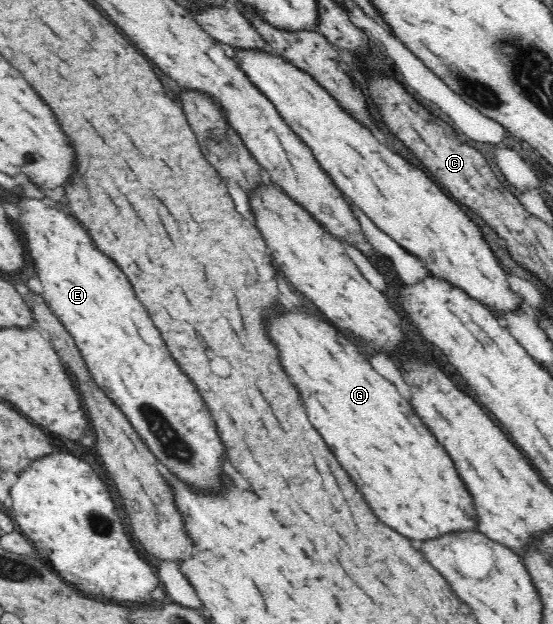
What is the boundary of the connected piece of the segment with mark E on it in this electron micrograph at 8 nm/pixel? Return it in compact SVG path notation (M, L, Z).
M24 195L16 205L22 211L16 223L42 281L43 298L75 339L96 384L128 415L150 451L171 473L197 487L200 483L216 483L220 453L224 453L216 425L204 411L204 401L196 395L192 383L172 363L160 333L136 299L126 275L94 247L90 233L74 215L66 215L56 207L58 201Z

